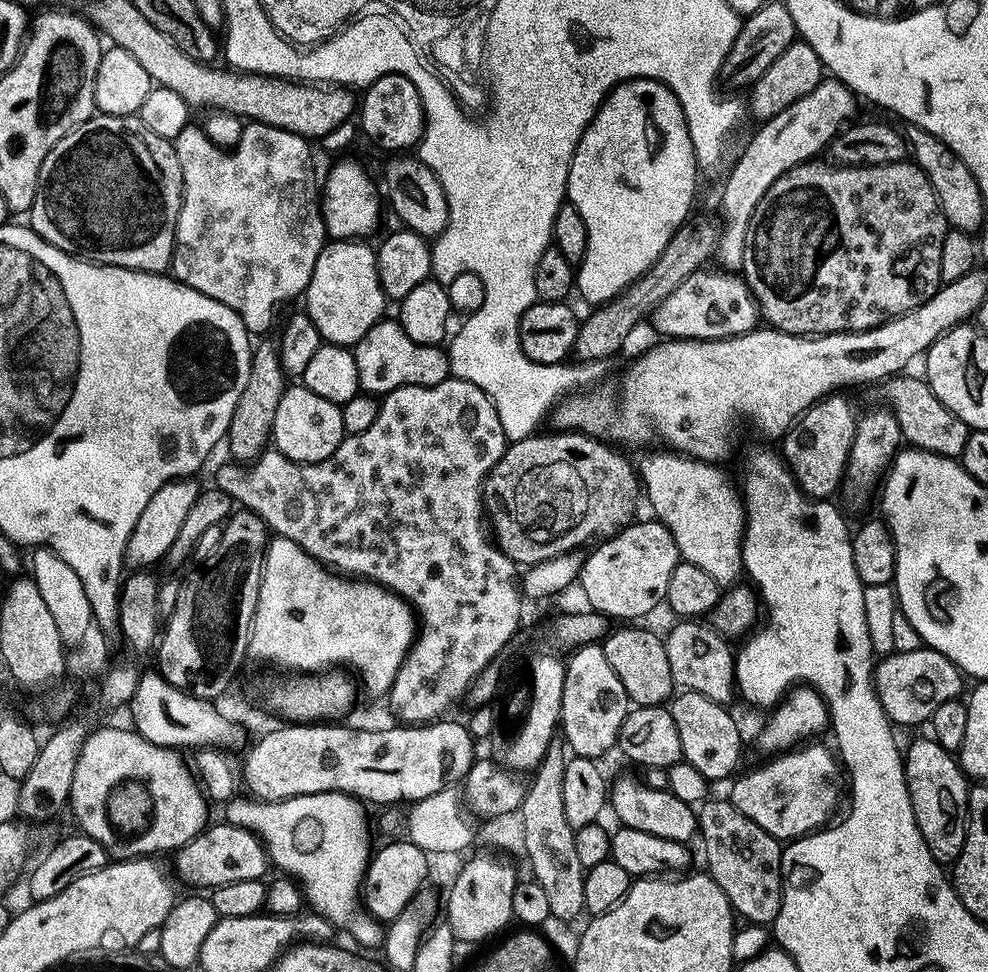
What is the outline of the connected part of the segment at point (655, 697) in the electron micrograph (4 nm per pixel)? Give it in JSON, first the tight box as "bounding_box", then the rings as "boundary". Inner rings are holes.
{"bounding_box":[602,626,677,708],"boundary":[[[620,626],[609,631],[602,641],[602,647],[610,666],[618,678],[622,678],[622,686],[626,686],[626,694],[636,708],[659,708],[667,705],[677,691],[674,674],[670,674],[670,660],[666,658],[666,646],[661,637],[647,632],[644,626]]]}

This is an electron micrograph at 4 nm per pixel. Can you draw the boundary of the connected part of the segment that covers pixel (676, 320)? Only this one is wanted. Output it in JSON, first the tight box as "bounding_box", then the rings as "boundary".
{"bounding_box":[654,270,762,340],"boundary":[[[701,270],[690,277],[670,298],[656,307],[654,321],[661,337],[678,340],[729,340],[757,331],[762,317],[756,299],[747,283],[736,274],[711,276],[708,270]]]}

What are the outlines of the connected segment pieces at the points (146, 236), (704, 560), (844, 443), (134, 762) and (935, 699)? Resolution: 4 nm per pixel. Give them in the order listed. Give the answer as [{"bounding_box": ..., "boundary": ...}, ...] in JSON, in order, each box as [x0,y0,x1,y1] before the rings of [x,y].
[{"bounding_box":[30,114,184,274],"boundary":[[[97,114],[78,126],[46,158],[40,171],[38,194],[30,213],[33,232],[50,246],[110,268],[164,274],[171,269],[176,249],[176,223],[184,201],[182,166],[173,141],[164,140],[136,116]]]},{"bounding_box":[638,450,746,586],"boundary":[[[660,450],[657,456],[648,456],[644,461],[639,461],[638,475],[642,481],[643,487],[646,489],[646,500],[652,503],[652,508],[656,511],[655,519],[668,527],[670,534],[674,538],[674,542],[678,546],[681,557],[687,563],[699,566],[702,570],[706,570],[706,574],[710,574],[710,578],[714,578],[714,582],[718,582],[722,586],[732,586],[737,583],[736,580],[742,576],[742,565],[744,562],[744,530],[746,527],[746,509],[739,491],[732,489],[732,484],[726,477],[720,473],[719,467],[705,464],[703,460],[694,460],[690,456],[681,456],[671,450]]]},{"bounding_box":[783,398,858,501],"boundary":[[[825,398],[809,408],[787,436],[783,437],[783,459],[792,469],[804,495],[813,500],[831,501],[832,495],[839,493],[844,481],[844,471],[848,469],[848,459],[856,441],[858,416],[840,398]]]},{"bounding_box":[70,728,210,862],"boundary":[[[104,728],[101,732],[93,731],[89,735],[81,757],[78,758],[77,770],[74,771],[70,801],[70,811],[80,823],[79,831],[94,838],[94,842],[101,844],[116,862],[156,858],[159,857],[159,852],[175,854],[201,835],[210,824],[209,801],[193,769],[184,765],[184,760],[180,757],[183,755],[171,748],[151,745],[139,731],[131,731],[127,732],[124,728]]]},{"bounding_box":[876,646,966,726],"boundary":[[[924,646],[919,650],[921,652],[897,651],[893,655],[883,657],[876,666],[876,693],[882,702],[884,713],[896,726],[927,725],[938,706],[946,706],[946,702],[959,700],[965,695],[966,677],[957,664],[930,647]]]}]

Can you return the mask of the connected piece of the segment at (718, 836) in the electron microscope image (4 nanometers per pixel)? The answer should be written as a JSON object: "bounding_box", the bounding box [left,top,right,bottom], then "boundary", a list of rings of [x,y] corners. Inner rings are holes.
{"bounding_box":[698,798,784,926],"boundary":[[[709,798],[699,805],[698,828],[702,840],[704,836],[704,852],[708,855],[707,871],[712,880],[722,886],[733,912],[752,926],[775,925],[784,897],[784,877],[780,874],[784,861],[781,841],[766,834],[758,822],[750,822],[728,798]]]}

